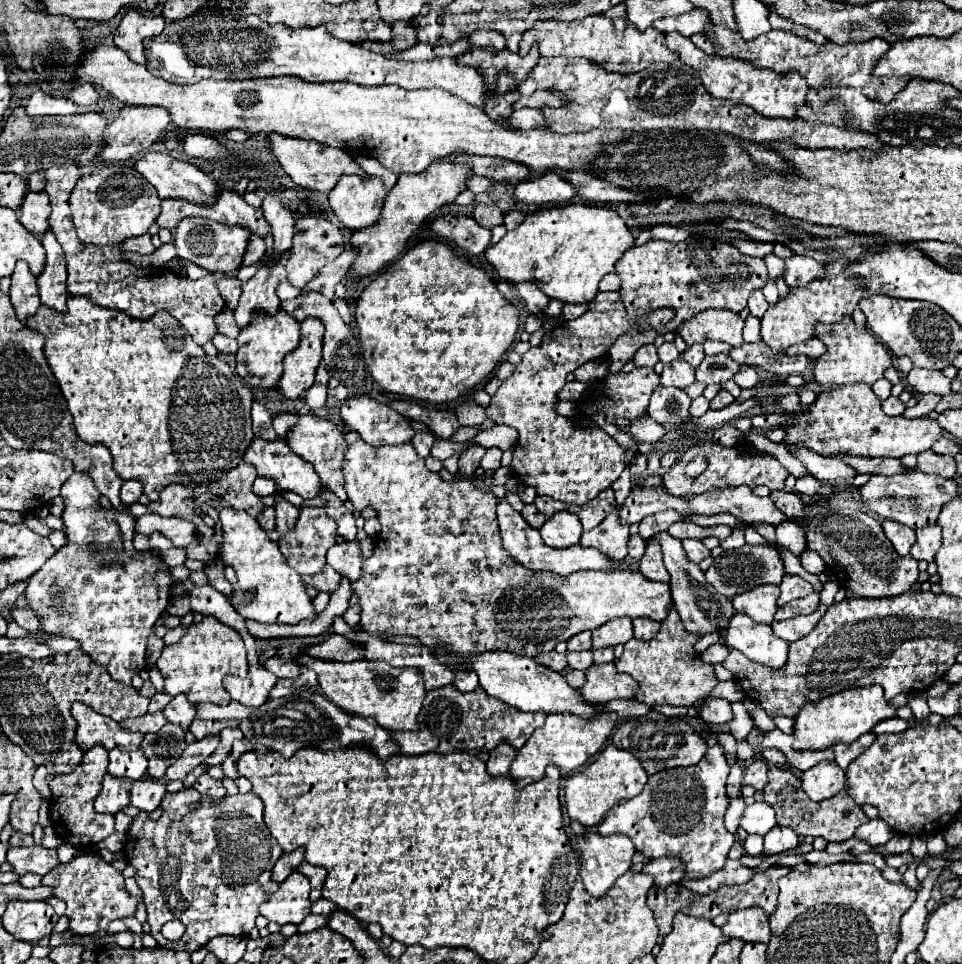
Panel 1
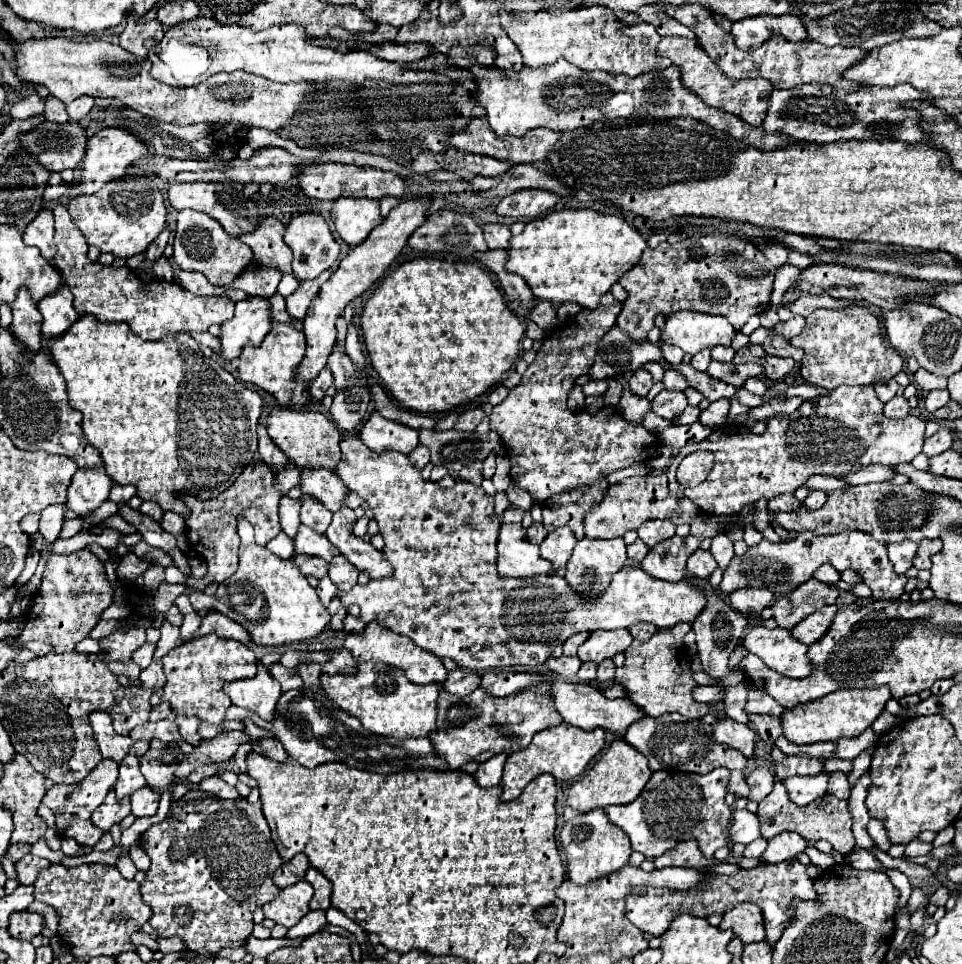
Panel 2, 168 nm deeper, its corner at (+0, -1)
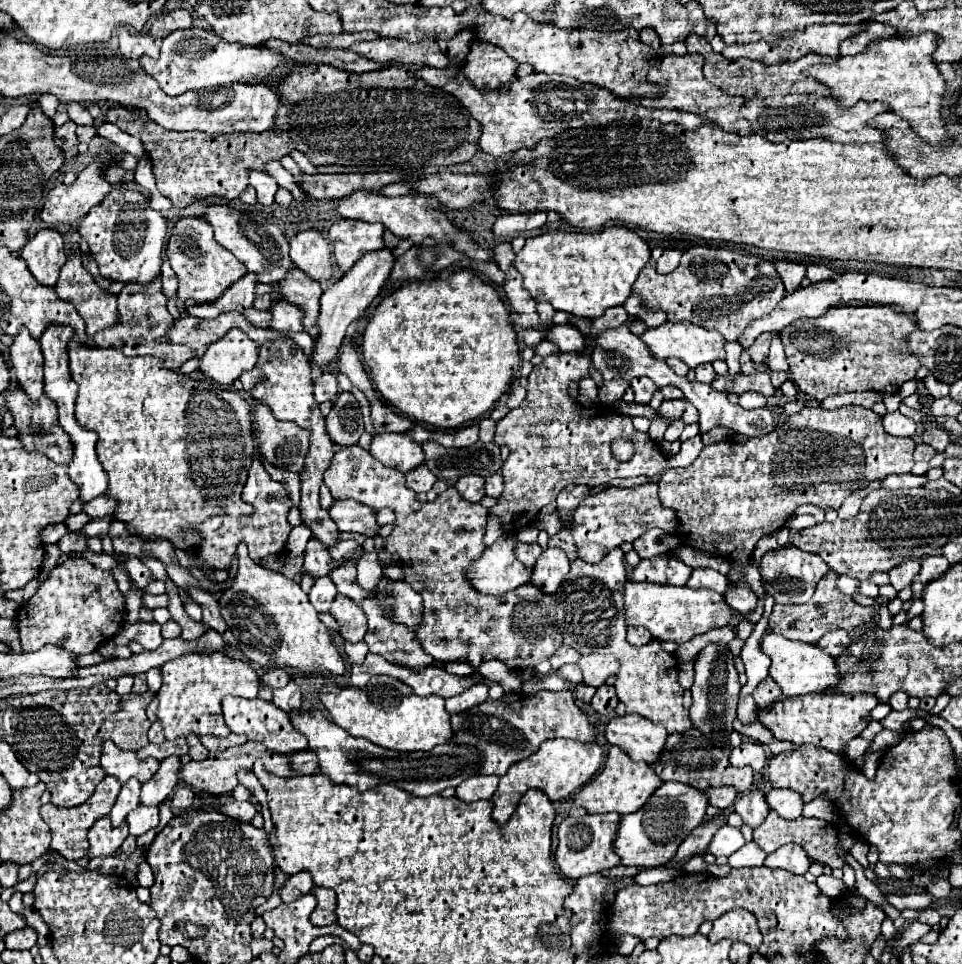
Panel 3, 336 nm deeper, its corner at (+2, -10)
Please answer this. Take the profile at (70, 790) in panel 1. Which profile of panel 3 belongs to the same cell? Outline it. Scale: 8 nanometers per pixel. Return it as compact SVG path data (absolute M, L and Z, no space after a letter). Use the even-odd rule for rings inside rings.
M106 776L102 780L102 784L98 784L98 790L92 794L92 798L88 802L84 802L82 806L76 806L76 808L70 808L70 810L62 810L58 806L52 806L52 804L44 804L40 808L40 816L42 820L50 826L50 832L52 832L52 848L58 850L64 858L68 860L78 860L78 858L84 858L86 852L88 852L88 840L86 840L86 834L88 830L94 826L94 822L98 818L104 818L110 814L118 794L120 794L120 788L122 784L116 780L116 778L110 778Z

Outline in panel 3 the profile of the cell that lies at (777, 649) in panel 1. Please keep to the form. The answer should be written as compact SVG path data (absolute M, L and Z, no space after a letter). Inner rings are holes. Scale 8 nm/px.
M774 632L764 634L762 640L764 654L770 656L770 676L778 682L784 696L800 696L800 694L822 694L822 692L834 692L842 680L840 670L836 666L836 660L820 650L818 646L806 646L806 642L788 640L784 636L778 636Z

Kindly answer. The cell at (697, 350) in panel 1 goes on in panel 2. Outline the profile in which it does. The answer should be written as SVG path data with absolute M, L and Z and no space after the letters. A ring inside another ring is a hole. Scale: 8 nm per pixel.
M702 349L700 353L696 353L696 355L692 357L690 365L692 365L696 371L706 371L710 359L712 359L712 357L710 357L710 349Z

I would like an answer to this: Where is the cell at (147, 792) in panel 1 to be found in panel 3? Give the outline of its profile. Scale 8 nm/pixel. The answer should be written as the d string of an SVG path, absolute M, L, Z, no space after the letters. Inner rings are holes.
M138 806L138 810L132 810L128 814L128 820L126 820L128 828L130 828L130 834L132 836L142 836L146 834L148 830L156 828L158 826L158 808L148 808L148 806Z

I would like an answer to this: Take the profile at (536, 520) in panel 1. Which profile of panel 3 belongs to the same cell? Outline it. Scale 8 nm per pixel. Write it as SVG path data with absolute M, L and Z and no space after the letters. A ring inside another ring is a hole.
M516 542L516 548L514 548L514 554L516 558L526 566L526 568L534 568L536 566L536 560L540 556L540 546L538 544L522 544L522 542Z

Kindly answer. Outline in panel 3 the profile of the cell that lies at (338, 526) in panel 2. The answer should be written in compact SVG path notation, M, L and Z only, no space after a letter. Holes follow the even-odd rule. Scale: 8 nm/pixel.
M382 578L376 586L378 590L390 590L394 594L394 616L396 622L416 630L422 624L422 596L412 590L406 582L394 582L390 578Z

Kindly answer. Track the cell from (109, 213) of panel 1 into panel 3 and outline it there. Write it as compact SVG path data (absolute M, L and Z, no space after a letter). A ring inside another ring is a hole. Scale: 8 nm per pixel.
M98 204L78 222L78 234L86 238L100 276L110 278L112 282L148 284L160 276L166 226L166 218L148 204L126 204L122 210L110 210Z

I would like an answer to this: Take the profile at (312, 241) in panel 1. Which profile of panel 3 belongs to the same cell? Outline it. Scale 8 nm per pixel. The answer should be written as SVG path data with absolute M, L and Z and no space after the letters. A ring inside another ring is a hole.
M306 230L290 240L292 262L316 282L328 282L332 278L330 246L318 230Z

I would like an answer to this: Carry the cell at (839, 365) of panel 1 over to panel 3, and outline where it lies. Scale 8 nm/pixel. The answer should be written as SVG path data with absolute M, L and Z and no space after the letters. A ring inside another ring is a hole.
M832 306L818 318L802 318L786 326L778 336L790 364L792 382L808 396L824 400L846 392L890 392L896 394L900 386L912 378L920 368L918 358L908 350L908 336L918 330L914 314L900 312L892 306ZM826 334L838 340L842 348L826 352ZM824 338L824 340L822 340ZM816 348L810 354L802 350Z

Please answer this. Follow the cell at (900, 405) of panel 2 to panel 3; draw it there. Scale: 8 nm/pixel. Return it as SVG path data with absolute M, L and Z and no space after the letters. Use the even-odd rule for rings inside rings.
M898 410L892 412L892 414L886 414L882 418L884 422L884 430L890 434L890 436L914 436L914 430L916 430L916 424L914 420L906 418L904 414L900 414Z

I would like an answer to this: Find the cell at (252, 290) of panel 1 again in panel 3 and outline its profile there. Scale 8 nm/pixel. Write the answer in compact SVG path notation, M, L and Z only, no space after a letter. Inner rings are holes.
M232 328L218 342L210 344L200 358L198 370L216 384L230 386L242 372L252 370L258 360L258 344L252 342L242 330Z

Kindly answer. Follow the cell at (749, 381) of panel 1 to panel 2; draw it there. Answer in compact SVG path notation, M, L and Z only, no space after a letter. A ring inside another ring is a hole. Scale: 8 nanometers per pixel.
M750 377L750 379L744 383L744 389L748 389L750 393L762 397L764 391L766 391L766 383L764 383L760 377Z

